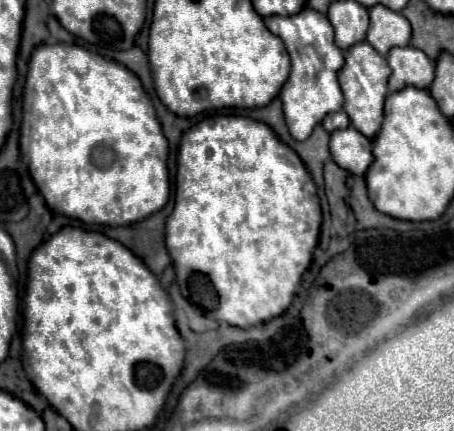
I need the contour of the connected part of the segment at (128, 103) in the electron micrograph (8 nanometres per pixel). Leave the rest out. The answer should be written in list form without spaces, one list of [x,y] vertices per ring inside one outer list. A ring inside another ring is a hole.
[[[43,44],[34,49],[23,91],[20,147],[21,158],[29,159],[30,175],[46,205],[60,215],[80,219],[84,223],[92,221],[104,225],[130,225],[160,211],[168,201],[168,141],[140,79],[124,65],[78,47],[77,44]],[[24,125],[28,127],[26,153],[22,153]],[[98,145],[116,145],[116,161],[106,169],[92,163],[92,153]]]

